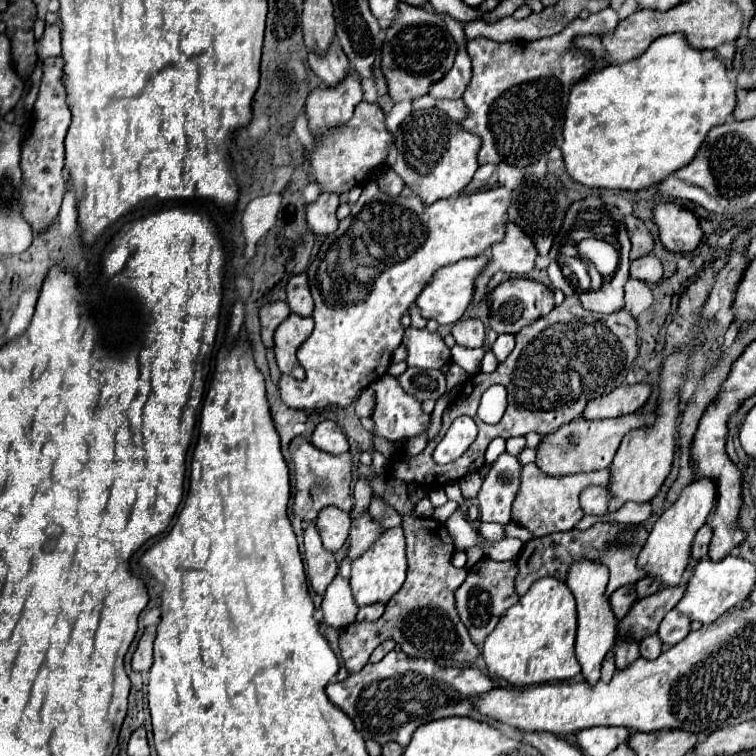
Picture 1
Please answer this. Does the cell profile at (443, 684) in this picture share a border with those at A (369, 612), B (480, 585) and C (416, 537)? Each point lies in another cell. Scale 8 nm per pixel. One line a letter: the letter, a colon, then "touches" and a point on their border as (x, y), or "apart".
A: apart
B: apart
C: touches (416, 657)

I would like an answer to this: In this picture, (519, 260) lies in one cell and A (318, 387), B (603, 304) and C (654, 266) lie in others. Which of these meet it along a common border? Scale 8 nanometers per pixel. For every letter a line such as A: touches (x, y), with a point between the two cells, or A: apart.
A: touches (501, 239)
B: apart
C: apart

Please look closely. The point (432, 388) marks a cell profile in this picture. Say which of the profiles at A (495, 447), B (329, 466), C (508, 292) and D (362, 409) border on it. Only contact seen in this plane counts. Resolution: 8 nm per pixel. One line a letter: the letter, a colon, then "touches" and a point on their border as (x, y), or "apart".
A: apart
B: apart
C: apart
D: apart

